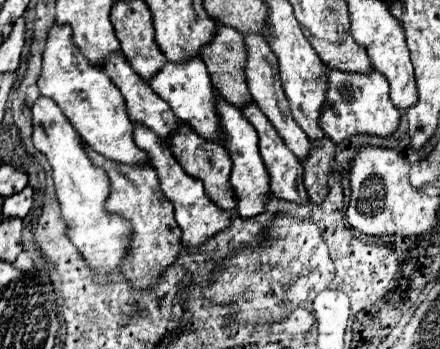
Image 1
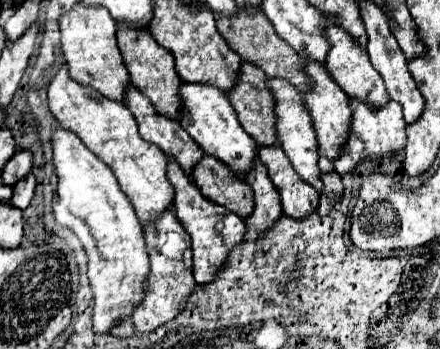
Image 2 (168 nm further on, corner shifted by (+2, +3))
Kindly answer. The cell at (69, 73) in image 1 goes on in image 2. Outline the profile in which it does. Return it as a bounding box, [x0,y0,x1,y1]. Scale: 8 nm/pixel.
[48,65,174,225]

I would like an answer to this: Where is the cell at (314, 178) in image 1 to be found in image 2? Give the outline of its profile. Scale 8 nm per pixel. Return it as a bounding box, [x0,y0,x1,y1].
[318,171,344,217]

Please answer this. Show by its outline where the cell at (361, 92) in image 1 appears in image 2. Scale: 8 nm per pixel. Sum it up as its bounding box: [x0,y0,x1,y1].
[334,99,406,175]

